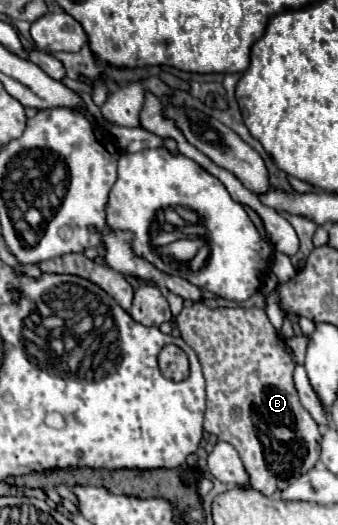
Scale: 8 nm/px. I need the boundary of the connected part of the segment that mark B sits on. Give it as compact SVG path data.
M194 302L174 318L178 330L200 358L206 378L208 408L204 430L236 448L250 478L250 486L274 496L288 482L316 466L320 430L300 404L292 382L294 360L278 340L262 308L208 308Z

